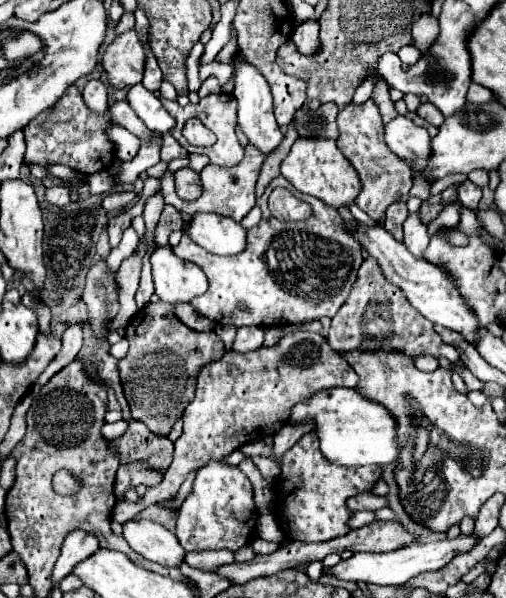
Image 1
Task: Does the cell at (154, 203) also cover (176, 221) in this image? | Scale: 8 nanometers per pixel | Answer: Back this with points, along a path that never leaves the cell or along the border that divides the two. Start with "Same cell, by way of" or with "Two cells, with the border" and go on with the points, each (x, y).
Two cells, with the border (154, 244), (154, 234), (156, 231), (156, 226), (158, 225), (165, 203)

